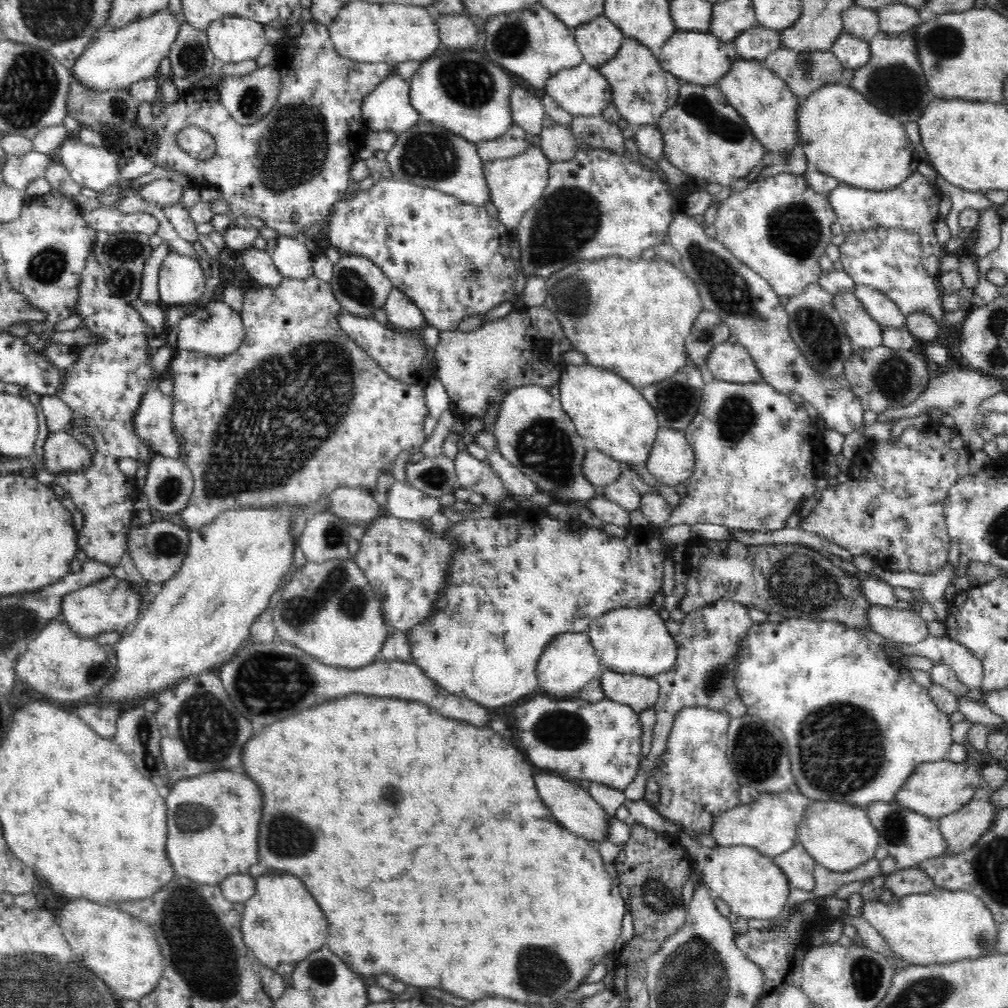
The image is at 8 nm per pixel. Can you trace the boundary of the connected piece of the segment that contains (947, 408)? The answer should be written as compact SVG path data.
M956 368L951 372L933 374L928 380L926 390L916 400L912 400L908 406L884 410L882 414L877 415L876 421L886 423L894 418L914 418L919 416L924 410L938 408L953 416L955 427L961 432L964 441L967 442L969 451L980 451L984 449L984 444L988 440L987 435L978 426L979 406L983 400L1002 392L1002 390L1004 388L1002 387L1000 378L996 378L993 375L986 375L979 371Z

